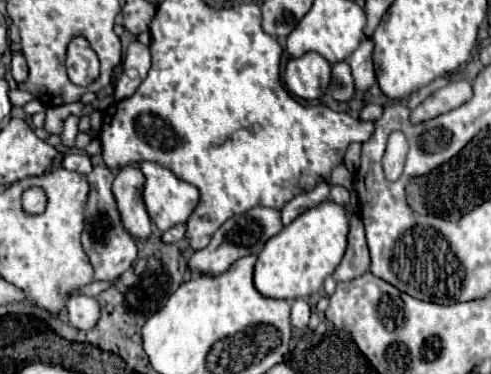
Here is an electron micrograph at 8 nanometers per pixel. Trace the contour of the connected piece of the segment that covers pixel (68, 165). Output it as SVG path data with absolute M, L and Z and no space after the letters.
M66 154L62 166L66 170L74 170L74 172L78 172L82 176L86 176L90 172L90 168L92 168L88 154Z

